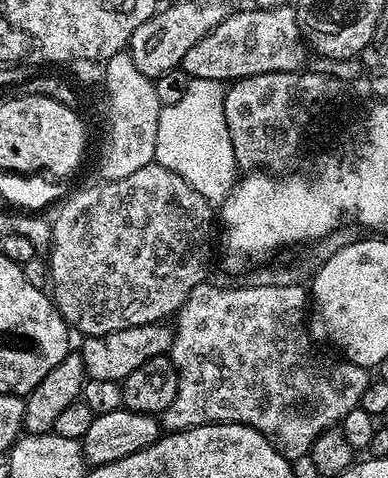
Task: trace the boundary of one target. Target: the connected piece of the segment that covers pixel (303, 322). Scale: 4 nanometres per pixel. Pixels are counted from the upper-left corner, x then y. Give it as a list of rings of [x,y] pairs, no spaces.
[[[207,282],[196,286],[196,290],[192,290],[190,297],[182,303],[182,307],[176,313],[178,324],[173,325],[174,345],[168,353],[170,361],[178,371],[178,393],[176,398],[172,398],[172,406],[168,406],[168,410],[160,413],[160,423],[167,433],[182,432],[185,428],[195,428],[205,424],[243,424],[267,436],[281,456],[285,456],[291,462],[298,462],[301,456],[303,459],[309,453],[312,442],[316,442],[318,435],[324,430],[341,425],[348,410],[361,405],[364,390],[370,385],[372,379],[371,373],[348,359],[339,358],[337,355],[334,355],[336,357],[325,356],[318,349],[321,347],[316,346],[315,341],[311,339],[308,327],[308,292],[305,287],[302,289],[300,284],[298,282],[292,284],[263,282],[263,284],[250,284],[247,288],[217,288],[213,282]]]

